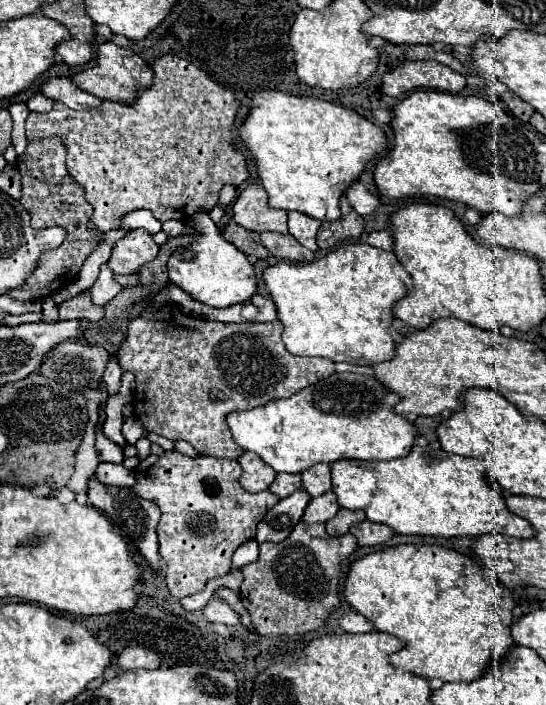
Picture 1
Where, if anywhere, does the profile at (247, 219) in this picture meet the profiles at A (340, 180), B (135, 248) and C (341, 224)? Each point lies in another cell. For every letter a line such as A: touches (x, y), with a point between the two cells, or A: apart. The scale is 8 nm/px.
A: touches (267, 199)
B: apart
C: apart

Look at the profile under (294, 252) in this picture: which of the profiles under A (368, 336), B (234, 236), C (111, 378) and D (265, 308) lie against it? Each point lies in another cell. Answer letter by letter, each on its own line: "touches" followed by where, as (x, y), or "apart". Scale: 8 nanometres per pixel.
A: touches (296, 261)
B: touches (264, 245)
C: apart
D: apart

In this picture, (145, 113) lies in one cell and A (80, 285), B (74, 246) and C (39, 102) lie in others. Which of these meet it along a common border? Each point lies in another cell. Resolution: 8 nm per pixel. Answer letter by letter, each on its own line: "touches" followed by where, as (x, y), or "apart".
A: touches (100, 229)
B: touches (68, 171)
C: touches (43, 112)

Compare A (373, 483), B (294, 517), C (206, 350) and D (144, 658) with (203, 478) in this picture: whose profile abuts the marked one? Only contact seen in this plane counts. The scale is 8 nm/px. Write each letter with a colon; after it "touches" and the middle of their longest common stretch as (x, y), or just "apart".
A: apart
B: touches (264, 516)
C: touches (217, 456)
D: apart

